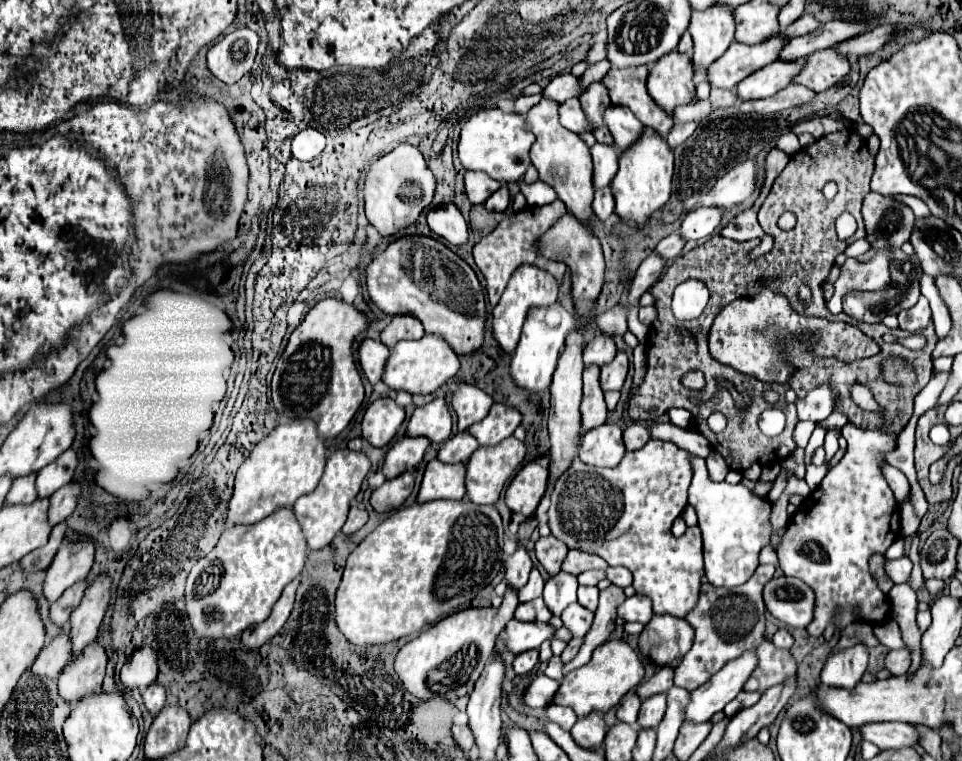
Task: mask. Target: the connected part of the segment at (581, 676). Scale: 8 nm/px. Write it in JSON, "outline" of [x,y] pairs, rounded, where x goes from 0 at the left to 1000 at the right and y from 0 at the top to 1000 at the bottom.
{"outline":[[[631,841],[629,846],[619,852],[612,873],[591,883],[585,891],[575,922],[596,930],[602,943],[610,941],[616,933],[631,936],[633,930],[643,925],[643,920],[668,894],[668,886],[670,878],[664,859],[650,841]]]}

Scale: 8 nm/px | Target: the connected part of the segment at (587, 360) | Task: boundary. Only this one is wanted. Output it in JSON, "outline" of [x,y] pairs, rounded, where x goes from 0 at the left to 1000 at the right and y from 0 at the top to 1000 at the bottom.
{"outline":[[[621,439],[608,457],[606,457],[606,478],[608,481],[629,481],[637,473],[637,468],[641,465],[637,442],[631,439]]]}

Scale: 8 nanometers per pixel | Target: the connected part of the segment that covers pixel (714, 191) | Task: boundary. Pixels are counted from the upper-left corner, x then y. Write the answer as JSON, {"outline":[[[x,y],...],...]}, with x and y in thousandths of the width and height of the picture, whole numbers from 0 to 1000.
{"outline":[[[770,213],[758,223],[735,255],[735,271],[760,273],[785,250],[785,213]]]}

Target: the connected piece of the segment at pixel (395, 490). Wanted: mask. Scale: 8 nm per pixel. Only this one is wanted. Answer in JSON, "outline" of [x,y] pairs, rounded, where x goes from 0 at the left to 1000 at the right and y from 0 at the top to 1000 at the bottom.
{"outline":[[[419,620],[417,625],[402,631],[398,639],[390,641],[386,649],[386,665],[392,673],[404,673],[415,668],[421,654],[429,647],[429,625],[425,620]]]}

